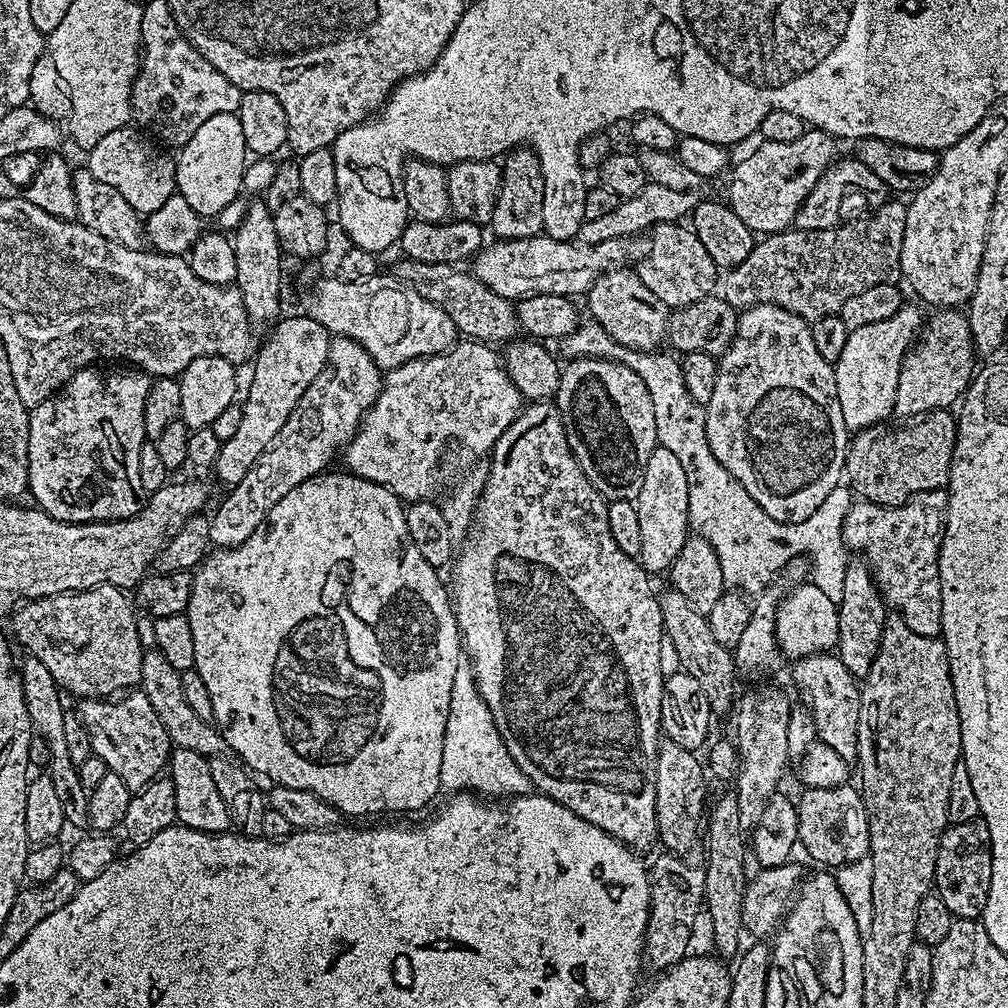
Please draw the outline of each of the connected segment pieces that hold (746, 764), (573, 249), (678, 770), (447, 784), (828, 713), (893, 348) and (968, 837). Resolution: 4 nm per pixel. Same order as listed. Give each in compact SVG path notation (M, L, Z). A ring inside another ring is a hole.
M764 682L759 686L752 686L749 692L739 693L735 701L736 708L736 736L734 743L740 752L740 771L737 772L734 781L734 795L738 798L738 815L742 817L742 826L745 830L751 829L760 823L763 811L771 801L772 796L781 787L780 779L784 776L784 767L790 764L790 757L787 750L786 728L789 725L790 712L793 708L793 701L788 701L788 696L780 688L775 688L774 683Z
M550 234L517 240L496 240L476 253L474 275L486 286L490 286L494 294L504 296L513 302L525 296L538 294L583 297L603 272L625 267L629 263L627 260L632 256L632 248L628 244L631 243L627 239L618 238L610 238L597 244L581 244L555 240Z
M662 742L656 751L656 765L654 766L654 806L656 807L656 835L659 843L665 844L667 851L672 854L688 854L702 836L702 825L706 820L704 808L704 776L706 768L696 757L697 753L691 748L684 748L681 744Z
M461 666L454 674L454 690L450 694L450 710L442 746L440 786L448 794L471 792L484 798L522 796L530 788L522 770L518 770L510 758L468 666Z
M812 653L799 657L793 664L792 678L808 698L806 704L815 720L817 739L830 746L844 761L853 763L857 759L858 716L861 713L861 687L857 677L850 674L833 653Z
M905 306L894 314L894 318L886 318L886 322L870 322L870 326L862 326L848 333L846 350L842 350L842 358L834 366L836 369L836 389L838 390L838 406L842 406L842 418L846 422L849 433L855 434L864 428L887 421L893 415L894 394L898 390L898 376L902 370L902 362L908 349L912 347L922 327L920 312L911 306Z
M983 818L961 824L949 824L940 836L936 855L935 895L946 902L953 917L962 920L980 920L984 914L986 898L990 894L992 877L992 843L990 830Z

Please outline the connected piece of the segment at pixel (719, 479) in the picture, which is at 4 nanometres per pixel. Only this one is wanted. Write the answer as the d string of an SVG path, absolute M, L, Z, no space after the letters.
M581 322L573 332L566 334L564 340L559 341L558 348L561 352L559 355L565 361L584 357L602 358L624 364L630 370L634 370L638 378L646 384L646 390L650 390L650 402L654 402L654 426L659 447L670 450L670 454L675 454L682 465L683 473L686 474L689 529L714 548L714 554L718 554L718 562L722 566L722 578L729 589L739 590L755 598L775 581L772 580L775 576L783 573L790 561L807 557L809 555L807 552L812 552L811 583L815 584L818 590L822 590L822 594L826 594L830 602L839 606L842 602L842 589L846 587L846 566L850 559L849 549L845 548L842 538L842 526L850 506L854 503L851 487L837 486L834 490L830 490L830 494L826 494L826 502L822 502L822 506L818 506L818 510L810 514L810 518L797 524L780 524L774 518L770 518L770 514L766 514L762 506L758 506L758 502L754 502L754 498L746 494L746 490L732 477L730 470L726 470L726 466L722 466L718 458L714 458L706 438L705 405L694 402L694 398L690 398L686 384L682 382L680 360L675 355L663 356L663 351L660 350L639 352L630 346L622 346L622 342L614 342L614 338L610 338L610 334L606 334L606 330L602 330L602 326L598 326L595 322Z

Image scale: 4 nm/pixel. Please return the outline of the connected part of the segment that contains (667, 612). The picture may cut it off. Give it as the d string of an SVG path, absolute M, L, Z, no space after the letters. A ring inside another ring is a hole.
M668 590L660 596L660 609L662 610L662 622L664 623L664 635L670 642L674 642L674 651L678 653L678 662L683 672L695 678L698 686L706 694L708 704L714 710L720 710L733 703L732 687L738 683L733 653L718 644L713 637L713 631L708 625L708 617L703 612L694 610L675 590Z

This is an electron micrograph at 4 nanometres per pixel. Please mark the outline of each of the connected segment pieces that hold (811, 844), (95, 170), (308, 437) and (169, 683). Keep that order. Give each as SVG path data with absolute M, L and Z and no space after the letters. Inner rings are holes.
M847 782L833 788L805 787L802 792L796 804L798 844L808 851L809 858L828 870L865 859L869 855L870 822L859 787Z
M127 124L106 134L89 149L86 166L94 178L114 189L139 215L147 216L175 195L176 162L172 156L170 158L166 153L160 152L152 144L154 142L149 135L132 127L133 125Z
M332 336L328 346L328 361L318 374L318 378L314 378L314 382L306 390L306 394L302 394L302 398L298 398L298 406L294 410L290 410L290 418L286 418L282 430L278 430L274 434L270 446L266 446L266 450L262 450L258 462L254 462L254 466L250 466L250 470L246 470L246 478L242 478L242 482L231 485L229 492L232 493L221 502L216 517L214 515L211 517L210 545L220 550L236 548L263 525L270 510L274 510L275 504L280 499L286 498L286 494L290 494L290 490L294 490L294 486L306 482L311 476L319 476L321 472L325 471L331 465L328 463L335 456L337 459L348 447L349 442L354 439L360 423L364 421L364 416L370 410L370 406L374 406L380 389L383 387L382 369L376 365L374 358L370 358L370 354L360 345L360 341L351 340L348 336Z
M155 650L145 651L142 658L142 678L139 687L150 698L150 706L158 718L162 718L162 726L166 726L166 734L172 739L175 747L182 750L194 750L194 754L202 754L206 757L224 756L229 751L224 735L220 733L215 723L198 718L192 707L186 703L186 697L182 694L182 678L180 673L162 658L162 654Z

